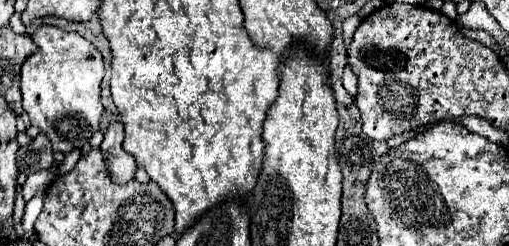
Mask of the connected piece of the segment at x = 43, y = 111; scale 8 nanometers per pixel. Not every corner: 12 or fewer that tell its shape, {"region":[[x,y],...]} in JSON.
{"region":[[40,26],[20,86],[32,126],[68,154],[98,130],[100,50]]}

